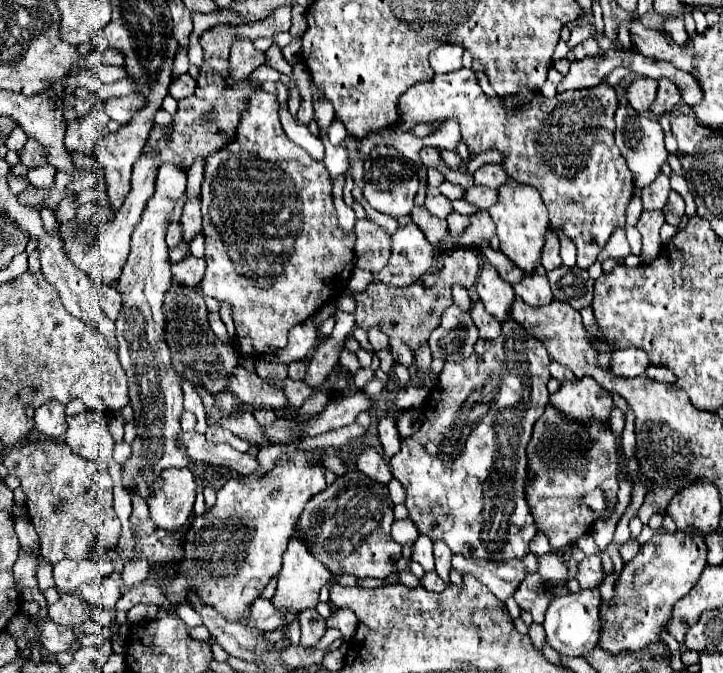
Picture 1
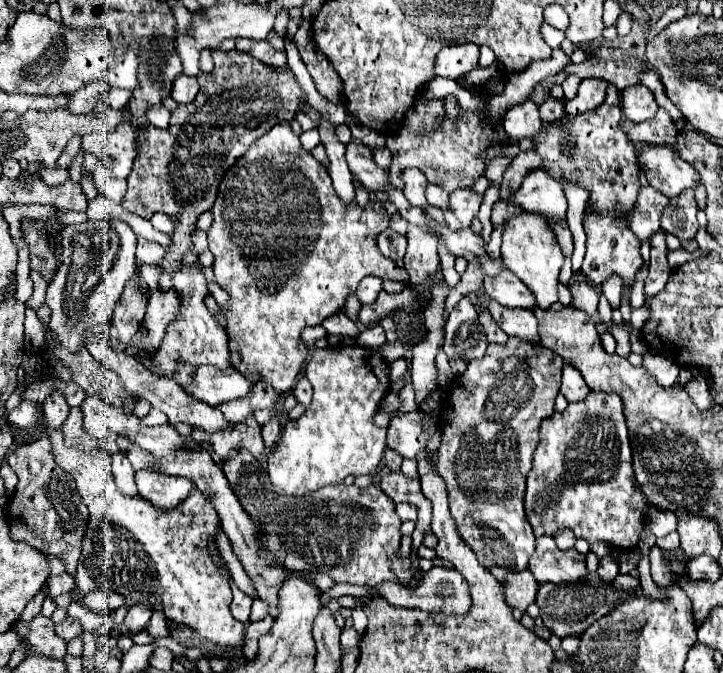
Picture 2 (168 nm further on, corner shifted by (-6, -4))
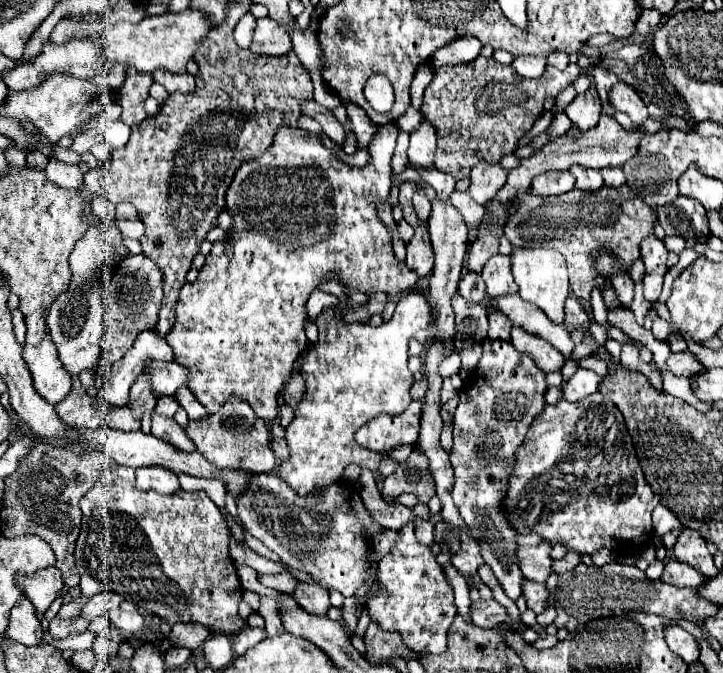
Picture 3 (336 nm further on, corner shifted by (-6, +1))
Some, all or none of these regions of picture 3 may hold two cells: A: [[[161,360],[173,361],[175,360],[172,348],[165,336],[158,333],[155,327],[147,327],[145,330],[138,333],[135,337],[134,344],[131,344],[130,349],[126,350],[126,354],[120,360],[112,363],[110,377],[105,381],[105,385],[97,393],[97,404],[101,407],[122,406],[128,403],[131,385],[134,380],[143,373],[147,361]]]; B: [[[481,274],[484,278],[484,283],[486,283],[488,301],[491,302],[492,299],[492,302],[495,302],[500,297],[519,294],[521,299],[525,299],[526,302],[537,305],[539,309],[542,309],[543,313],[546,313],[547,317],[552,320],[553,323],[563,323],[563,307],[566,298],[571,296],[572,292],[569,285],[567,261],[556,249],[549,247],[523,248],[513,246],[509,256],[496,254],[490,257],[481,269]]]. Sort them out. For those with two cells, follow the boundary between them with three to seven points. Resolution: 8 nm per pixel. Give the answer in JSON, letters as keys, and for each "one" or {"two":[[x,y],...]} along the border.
{"A":"one","B":{"two":[[509,256],[511,275],[515,280],[519,293]]}}

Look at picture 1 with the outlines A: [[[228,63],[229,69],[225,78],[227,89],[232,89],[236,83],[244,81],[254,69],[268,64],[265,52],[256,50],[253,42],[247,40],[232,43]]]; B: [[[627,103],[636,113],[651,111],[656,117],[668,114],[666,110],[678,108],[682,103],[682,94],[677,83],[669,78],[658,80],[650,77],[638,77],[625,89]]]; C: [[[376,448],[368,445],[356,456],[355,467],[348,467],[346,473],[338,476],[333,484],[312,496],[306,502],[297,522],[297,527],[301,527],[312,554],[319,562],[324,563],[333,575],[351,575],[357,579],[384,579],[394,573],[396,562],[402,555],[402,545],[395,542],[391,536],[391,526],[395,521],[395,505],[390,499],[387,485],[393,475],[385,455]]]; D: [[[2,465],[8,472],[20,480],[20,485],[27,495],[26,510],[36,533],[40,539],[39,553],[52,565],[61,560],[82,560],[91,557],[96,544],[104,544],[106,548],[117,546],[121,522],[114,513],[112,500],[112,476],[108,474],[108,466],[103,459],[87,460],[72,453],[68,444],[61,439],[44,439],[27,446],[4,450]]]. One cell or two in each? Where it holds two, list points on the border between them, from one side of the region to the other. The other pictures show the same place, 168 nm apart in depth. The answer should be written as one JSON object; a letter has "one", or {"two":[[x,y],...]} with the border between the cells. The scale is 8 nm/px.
{"A":"one","B":{"two":[[657,80],[655,98],[650,106],[651,110]]},"C":{"two":[[353,467],[363,471],[373,480],[386,485]]},"D":"one"}

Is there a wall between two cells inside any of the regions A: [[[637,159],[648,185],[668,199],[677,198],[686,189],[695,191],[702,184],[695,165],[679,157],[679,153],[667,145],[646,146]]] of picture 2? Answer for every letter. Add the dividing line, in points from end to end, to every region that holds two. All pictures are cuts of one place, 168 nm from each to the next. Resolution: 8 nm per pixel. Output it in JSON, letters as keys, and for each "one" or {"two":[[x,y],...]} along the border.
{"A":"one"}

